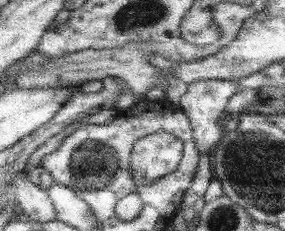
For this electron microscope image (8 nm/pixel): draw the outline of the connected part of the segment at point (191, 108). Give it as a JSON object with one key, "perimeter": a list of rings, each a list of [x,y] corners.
{"perimeter":[[[203,80],[191,85],[189,92],[183,96],[181,106],[187,116],[190,117],[191,126],[195,130],[195,142],[197,142],[199,152],[207,153],[210,158],[213,158],[217,145],[223,140],[223,135],[226,134],[226,130],[220,124],[220,121],[223,120],[231,99],[241,92],[241,86],[239,86],[237,80]]]}

